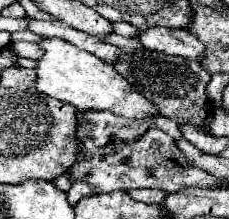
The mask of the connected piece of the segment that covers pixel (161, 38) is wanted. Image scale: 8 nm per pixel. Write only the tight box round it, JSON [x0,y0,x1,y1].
[138,26,206,62]

